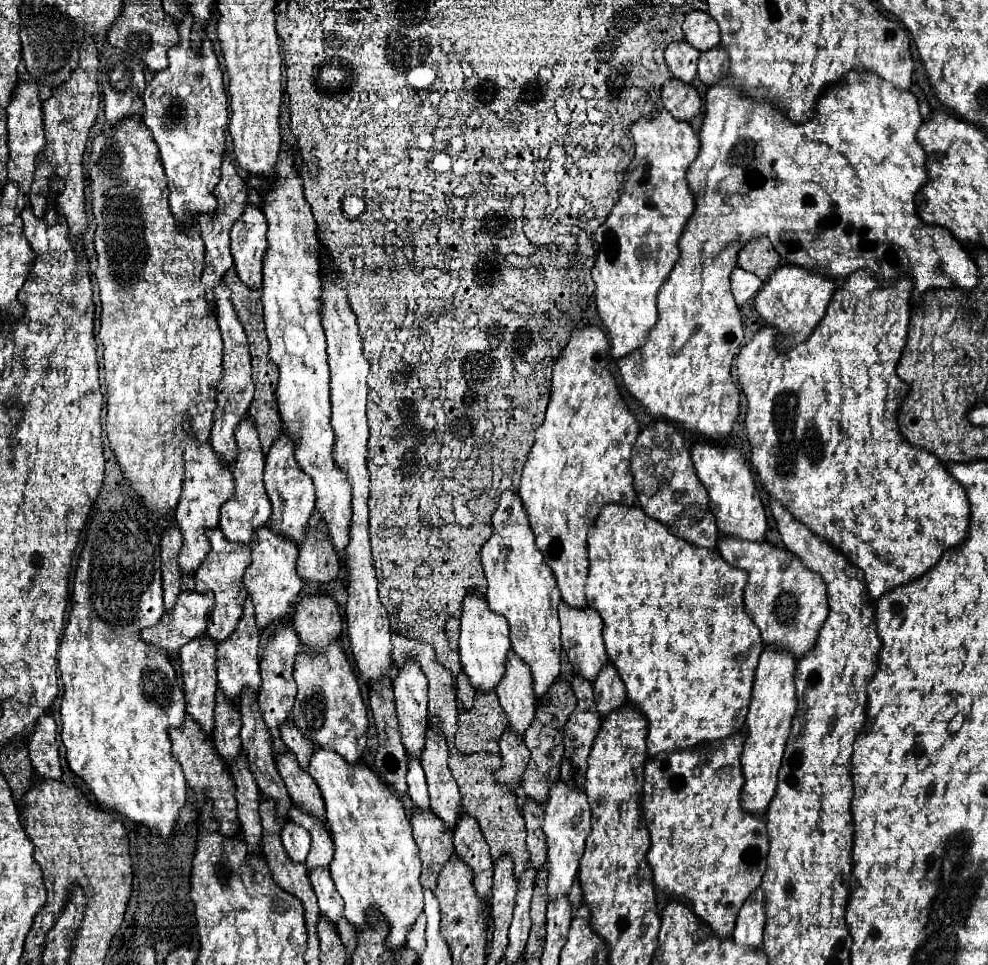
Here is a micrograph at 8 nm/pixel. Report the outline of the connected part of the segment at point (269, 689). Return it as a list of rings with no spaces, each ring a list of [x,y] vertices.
[[[277,626],[275,630],[275,636],[273,640],[267,644],[265,648],[265,654],[263,654],[263,660],[261,660],[261,688],[259,688],[259,694],[257,694],[257,702],[259,702],[259,708],[261,708],[261,714],[263,714],[263,720],[271,732],[271,748],[273,748],[273,756],[277,758],[279,754],[283,754],[287,750],[287,746],[283,744],[281,736],[279,736],[279,728],[283,722],[287,722],[289,714],[291,714],[291,708],[295,704],[295,680],[293,680],[293,662],[295,662],[295,656],[299,652],[299,638],[295,636],[293,628],[291,626]]]

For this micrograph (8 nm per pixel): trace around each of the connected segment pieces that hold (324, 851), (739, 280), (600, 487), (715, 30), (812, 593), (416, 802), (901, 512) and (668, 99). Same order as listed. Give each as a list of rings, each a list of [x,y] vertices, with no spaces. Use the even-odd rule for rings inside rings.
[[[299,808],[289,810],[289,820],[303,826],[311,834],[311,852],[305,860],[307,872],[315,868],[329,868],[333,860],[333,840],[329,832],[323,828],[323,824],[319,824],[319,820],[315,820],[313,816],[303,816]]]
[[[739,266],[731,272],[731,292],[739,306],[743,306],[749,298],[753,298],[761,286],[763,286],[763,282],[755,274],[751,274]]]
[[[585,326],[573,330],[569,344],[563,348],[559,360],[553,366],[551,400],[547,406],[545,422],[535,432],[535,444],[525,462],[519,498],[529,516],[529,524],[535,532],[535,542],[543,552],[545,564],[553,570],[561,600],[573,608],[585,608],[585,578],[587,578],[587,534],[593,528],[599,512],[607,504],[635,506],[637,494],[633,488],[633,476],[629,470],[631,448],[639,436],[635,416],[625,406],[617,384],[607,370],[609,342],[597,326]]]
[[[689,12],[683,22],[685,40],[699,52],[707,52],[719,44],[719,26],[707,12]]]
[[[721,536],[717,550],[727,564],[743,568],[749,576],[743,602],[747,614],[761,630],[763,644],[791,652],[795,660],[801,660],[815,646],[819,630],[829,614],[825,582],[817,574],[811,574],[789,550],[771,546],[769,542],[731,540]]]
[[[407,760],[409,762],[409,772],[407,772],[407,786],[409,786],[409,796],[413,800],[413,808],[427,812],[429,810],[429,794],[427,794],[427,782],[423,768],[417,760]]]
[[[855,272],[833,294],[823,320],[817,324],[817,328],[811,332],[811,336],[805,342],[797,344],[795,348],[791,348],[787,352],[779,352],[775,348],[775,344],[777,344],[775,330],[769,326],[763,326],[753,336],[753,340],[749,344],[745,344],[737,354],[737,378],[739,378],[739,384],[743,388],[743,394],[747,396],[745,430],[747,430],[747,440],[751,446],[751,464],[753,464],[765,492],[769,496],[773,496],[777,502],[781,502],[781,506],[787,512],[791,512],[791,516],[795,520],[803,522],[815,536],[821,536],[823,540],[831,542],[831,546],[835,550],[843,552],[845,558],[849,562],[853,562],[853,566],[861,568],[871,598],[879,598],[883,592],[925,574],[931,566],[937,564],[937,560],[949,548],[955,548],[957,544],[961,544],[961,540],[965,540],[967,532],[969,532],[969,502],[967,502],[963,486],[947,472],[947,468],[943,468],[943,464],[939,464],[939,460],[935,460],[935,456],[923,452],[921,448],[911,448],[911,444],[907,444],[907,440],[903,440],[901,432],[897,430],[899,428],[897,426],[897,410],[899,410],[899,404],[905,398],[909,386],[903,380],[899,380],[895,368],[897,368],[897,360],[901,356],[901,350],[905,346],[907,326],[911,320],[911,306],[909,306],[911,288],[913,288],[913,284],[907,276],[899,282],[895,282],[891,288],[879,288],[879,284],[875,284],[871,272]]]
[[[671,78],[667,84],[663,84],[661,98],[663,98],[665,110],[675,120],[689,122],[693,120],[693,116],[701,112],[701,98],[697,90],[691,84],[683,84],[681,80]]]

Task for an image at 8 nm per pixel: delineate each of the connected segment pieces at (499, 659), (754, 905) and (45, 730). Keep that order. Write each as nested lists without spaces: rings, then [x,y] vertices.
[[[465,596],[463,600],[463,614],[461,614],[461,638],[459,638],[459,662],[463,668],[463,674],[467,674],[471,686],[481,694],[495,692],[497,684],[505,676],[505,662],[511,652],[511,640],[509,640],[509,628],[507,622],[493,614],[487,608],[485,598],[477,596]]]
[[[757,888],[741,906],[737,924],[733,930],[733,940],[745,948],[761,948],[765,928],[765,910],[763,910],[763,890]]]
[[[45,714],[39,718],[39,724],[33,732],[33,736],[27,742],[31,764],[41,778],[61,780],[61,764],[59,764],[59,752],[57,752],[57,740],[55,740],[55,720],[51,714]]]

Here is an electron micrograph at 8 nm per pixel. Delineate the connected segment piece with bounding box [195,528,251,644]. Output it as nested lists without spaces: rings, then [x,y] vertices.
[[[217,528],[209,530],[207,538],[211,542],[211,552],[203,560],[203,564],[197,568],[195,584],[199,594],[205,594],[207,590],[215,594],[215,610],[211,614],[211,622],[207,622],[207,636],[215,644],[219,644],[233,634],[241,618],[243,602],[247,598],[247,592],[243,592],[243,572],[247,568],[247,562],[251,562],[251,548],[245,544],[231,544],[229,540],[223,540],[223,534]]]

